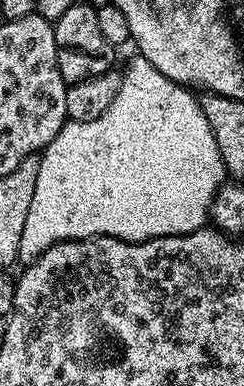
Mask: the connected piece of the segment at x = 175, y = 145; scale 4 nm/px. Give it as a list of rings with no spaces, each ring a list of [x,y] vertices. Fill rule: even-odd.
[[[140,56],[127,64],[121,71],[122,83],[108,108],[104,108],[104,116],[87,122],[71,122],[67,120],[56,132],[56,136],[40,154],[40,172],[36,176],[36,192],[32,196],[32,205],[28,207],[28,216],[24,219],[24,233],[20,236],[18,262],[29,264],[35,262],[48,248],[58,242],[76,242],[84,238],[119,238],[125,242],[146,242],[150,238],[168,238],[172,234],[191,234],[194,230],[203,229],[210,218],[210,209],[214,203],[216,192],[227,181],[228,175],[220,160],[220,148],[216,148],[216,136],[212,136],[212,128],[208,128],[208,120],[204,112],[200,112],[197,97],[187,87],[168,80],[148,60]]]

